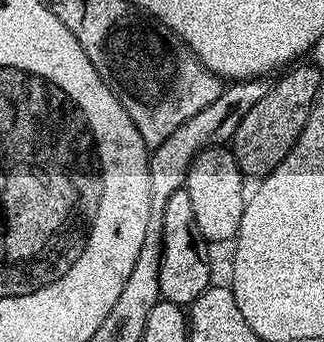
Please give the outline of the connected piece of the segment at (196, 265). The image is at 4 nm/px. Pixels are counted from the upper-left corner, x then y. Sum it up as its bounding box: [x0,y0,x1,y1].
[159,188,211,308]

